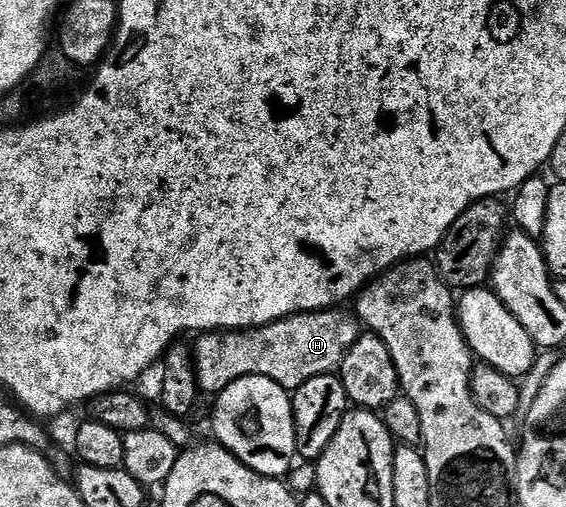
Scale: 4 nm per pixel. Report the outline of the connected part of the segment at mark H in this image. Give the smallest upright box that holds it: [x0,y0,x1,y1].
[191,310,359,394]

